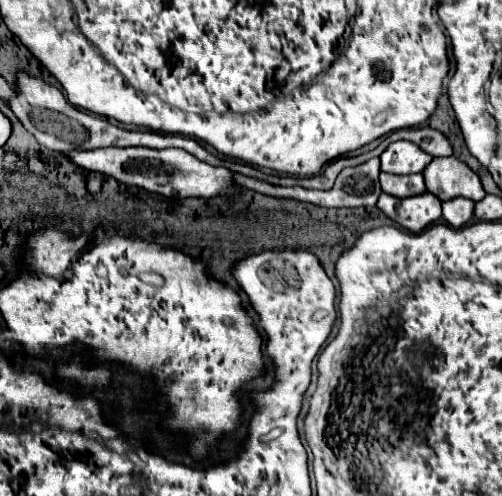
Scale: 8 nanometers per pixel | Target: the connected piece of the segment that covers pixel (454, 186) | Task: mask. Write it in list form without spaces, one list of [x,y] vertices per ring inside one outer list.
[[[456,157],[432,159],[422,175],[426,189],[440,201],[448,201],[452,197],[468,197],[472,201],[480,201],[486,195],[478,175]]]

